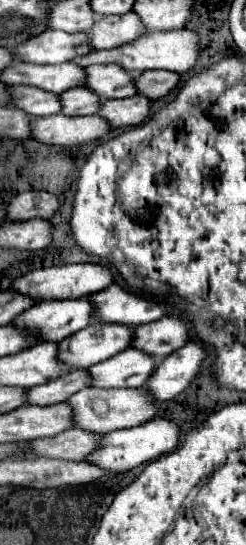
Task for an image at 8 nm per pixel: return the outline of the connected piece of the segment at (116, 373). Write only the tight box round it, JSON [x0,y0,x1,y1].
[88,350,154,388]

